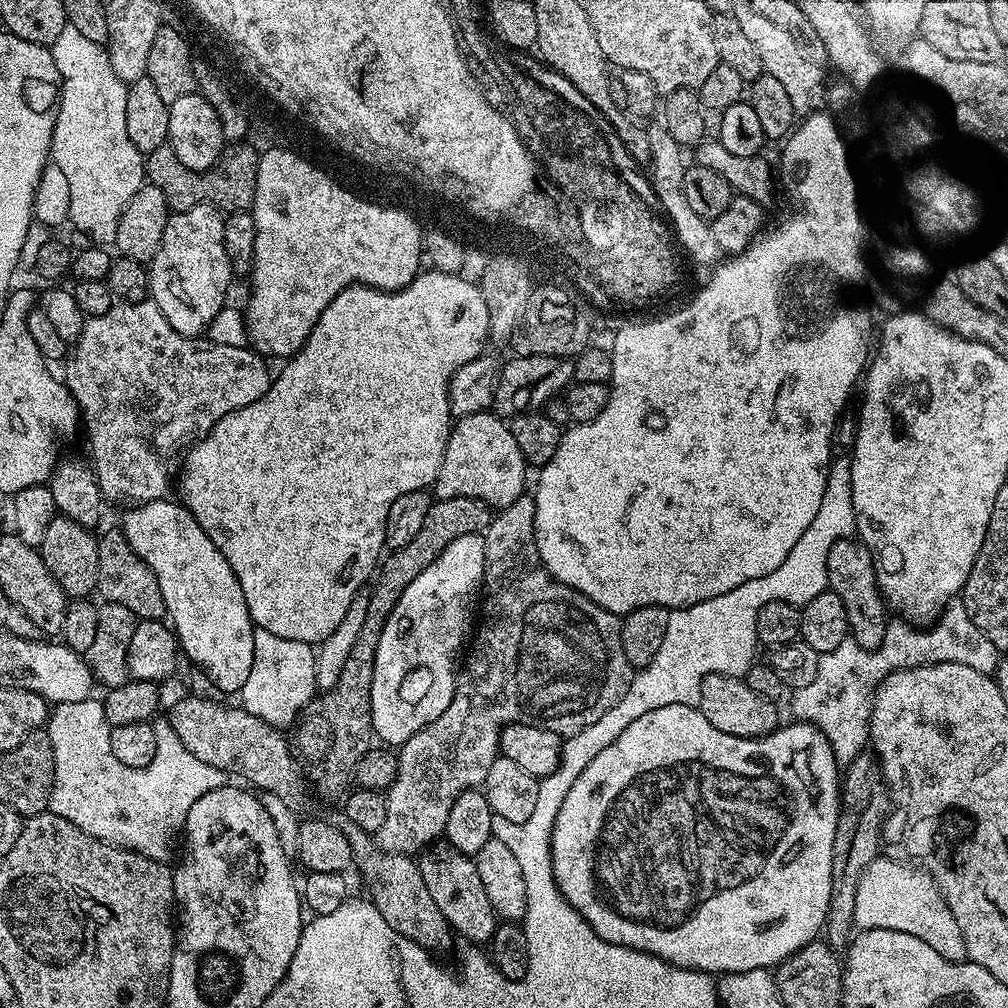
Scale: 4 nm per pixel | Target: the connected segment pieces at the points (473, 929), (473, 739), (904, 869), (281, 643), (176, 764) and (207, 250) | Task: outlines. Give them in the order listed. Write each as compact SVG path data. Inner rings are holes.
M440 842L429 847L419 857L422 878L426 878L426 887L430 890L434 902L438 902L438 910L446 918L457 937L465 936L468 942L480 946L491 941L498 927L498 917L494 906L490 906L490 898L486 898L486 886L482 886L482 878L478 878L478 866L471 855Z
M531 495L520 496L510 506L499 509L493 515L492 523L488 525L483 533L484 545L486 546L486 566L484 567L484 586L482 589L482 615L478 620L478 627L470 640L470 647L467 649L468 661L463 661L462 667L456 674L456 685L454 686L454 698L434 722L422 726L418 734L414 734L406 743L399 745L397 762L397 776L386 789L388 801L386 802L386 822L382 822L380 829L374 833L375 839L381 848L388 852L397 852L403 856L415 857L423 853L429 846L435 845L443 837L446 818L450 818L450 810L458 798L458 794L471 792L479 789L486 778L486 770L495 762L498 755L500 734L507 724L541 724L542 727L557 732L560 737L573 736L578 730L592 725L597 718L602 718L614 702L626 694L634 675L632 663L626 658L626 650L622 650L622 634L620 626L621 617L615 616L610 610L590 602L590 598L583 596L578 590L567 588L562 582L558 582L546 570L542 558L538 554L536 545L536 531L534 530L534 514L536 513L536 501Z
M884 854L864 868L858 898L854 898L854 925L860 930L881 928L914 934L914 938L922 938L926 946L938 950L942 958L965 959L962 930L958 930L958 922L954 922L954 914L950 914L950 906L946 906L940 897L932 877L917 870L911 863L893 860Z
M256 628L254 666L250 666L246 686L238 693L239 703L250 714L262 718L262 722L281 730L291 729L318 692L316 653L317 649L311 644L290 642L290 638L278 638L278 634L270 634L270 630Z
M96 698L55 705L46 721L46 731L54 750L51 812L74 822L78 830L94 838L116 844L119 848L130 848L146 858L171 861L172 843L175 840L177 843L183 833L190 806L194 806L202 794L210 794L210 790L225 787L226 784L226 773L194 758L194 754L190 754L190 750L178 742L178 734L174 734L166 722L159 725L156 753L147 768L131 768L118 762L118 758L114 758L114 750L110 750L112 728L104 713L103 703Z
M213 204L190 206L190 210L172 212L162 234L162 246L150 261L148 287L150 298L166 314L166 322L183 336L199 337L208 324L226 306L228 283L234 280L232 263L222 242L224 216Z

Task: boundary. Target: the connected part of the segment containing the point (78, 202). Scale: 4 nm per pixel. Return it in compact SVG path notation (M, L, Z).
M65 23L62 34L58 34L58 38L54 38L54 42L50 45L50 51L61 79L58 107L56 110L56 124L52 128L52 150L50 153L50 160L51 163L59 166L62 170L62 174L66 174L66 179L70 185L69 221L78 230L85 232L86 235L88 235L89 241L95 242L100 246L108 246L115 241L116 231L118 230L118 218L122 214L126 202L130 202L130 198L134 198L134 194L146 180L145 157L136 149L134 142L130 142L130 134L126 134L126 94L128 93L128 85L118 78L118 74L114 74L114 70L108 61L107 51L105 51L101 45L90 42L90 38L86 38L77 27L73 26L73 24Z

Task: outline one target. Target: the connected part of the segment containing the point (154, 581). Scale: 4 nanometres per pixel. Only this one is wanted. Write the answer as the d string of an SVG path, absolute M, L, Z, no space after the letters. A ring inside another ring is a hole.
M123 531L99 533L98 546L98 582L96 592L101 601L118 606L126 606L137 621L164 620L166 602L162 598L162 586L158 586L158 578L154 578L154 570L134 554L130 542L126 542Z

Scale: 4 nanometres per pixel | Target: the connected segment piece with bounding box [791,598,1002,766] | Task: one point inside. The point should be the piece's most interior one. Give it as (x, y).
(838, 703)

